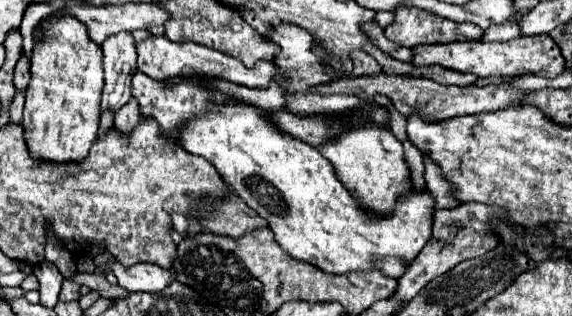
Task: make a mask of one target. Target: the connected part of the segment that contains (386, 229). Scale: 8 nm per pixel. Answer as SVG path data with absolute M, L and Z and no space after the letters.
M140 70L132 78L132 94L140 104L142 116L158 120L162 132L168 138L176 138L190 154L202 156L216 166L216 170L234 188L234 192L252 210L256 210L262 218L268 220L270 230L274 232L274 238L278 240L282 250L296 260L304 260L330 274L370 272L378 270L378 260L384 260L388 256L398 258L402 260L402 264L408 266L418 256L418 252L430 242L436 212L436 202L430 196L430 192L402 194L398 196L396 206L390 214L372 214L358 204L350 190L338 180L334 166L316 148L268 124L262 116L262 112L266 110L262 108L228 100L218 92L196 88L190 82L182 82L178 86L164 86L162 82L152 80Z

